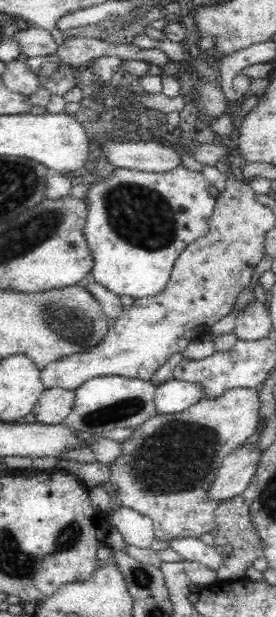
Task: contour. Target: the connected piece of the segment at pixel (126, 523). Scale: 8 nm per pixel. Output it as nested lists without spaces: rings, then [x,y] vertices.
[[[119,507],[107,516],[111,526],[117,528],[125,544],[137,548],[152,548],[156,539],[154,526],[149,516],[135,512],[132,508]]]

